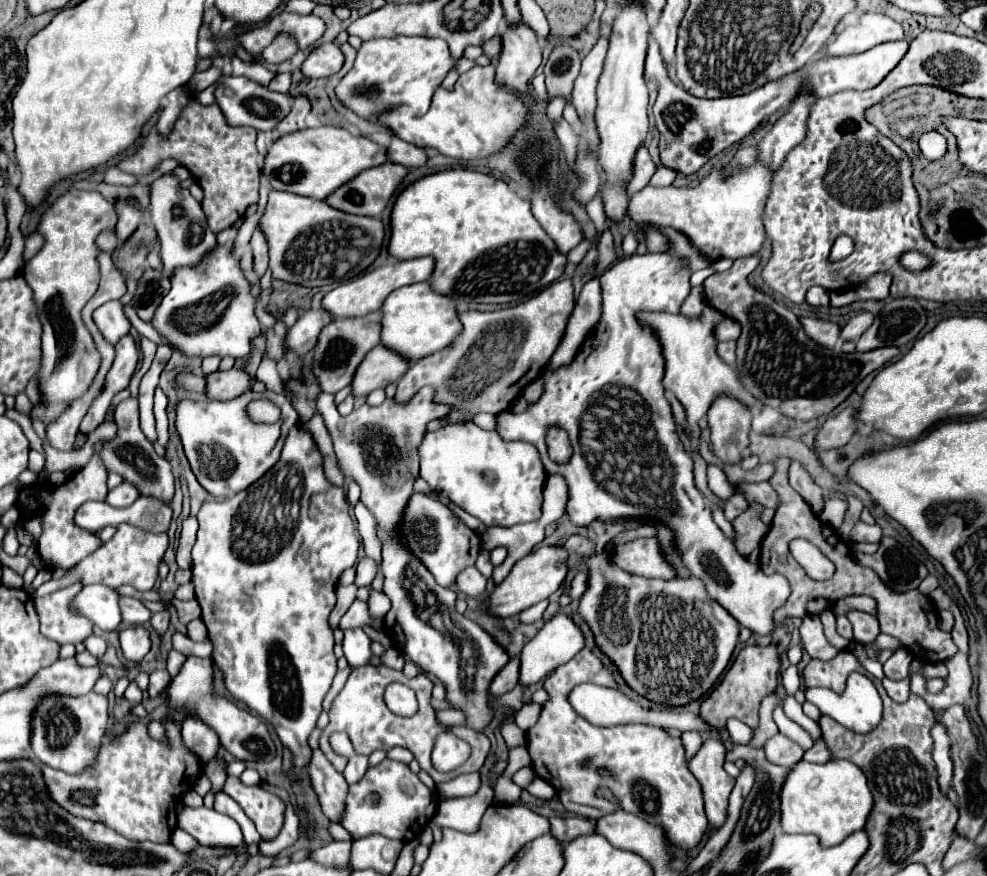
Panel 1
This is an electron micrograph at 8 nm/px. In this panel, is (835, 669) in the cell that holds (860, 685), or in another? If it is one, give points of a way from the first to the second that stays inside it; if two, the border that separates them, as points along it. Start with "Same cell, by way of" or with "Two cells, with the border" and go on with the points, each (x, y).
Two cells, with the border (805, 688), (827, 688), (834, 691), (834, 693), (841, 694), (843, 693), (843, 691), (845, 691), (849, 675), (857, 670), (861, 670)

